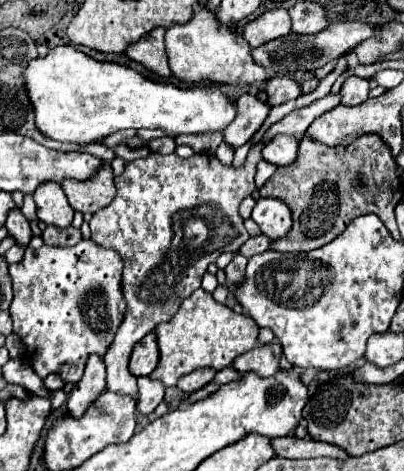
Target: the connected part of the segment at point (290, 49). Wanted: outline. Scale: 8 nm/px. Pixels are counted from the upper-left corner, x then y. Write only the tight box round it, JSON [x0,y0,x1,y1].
[252,22,374,76]

